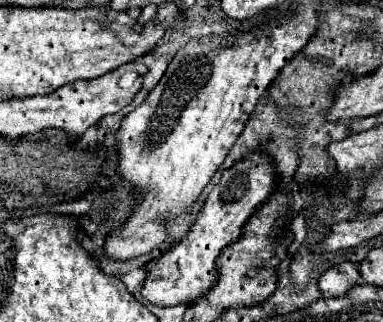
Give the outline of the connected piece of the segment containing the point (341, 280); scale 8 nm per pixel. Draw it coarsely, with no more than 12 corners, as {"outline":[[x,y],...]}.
{"outline":[[345,261],[319,279],[325,297],[345,297],[361,275]]}

